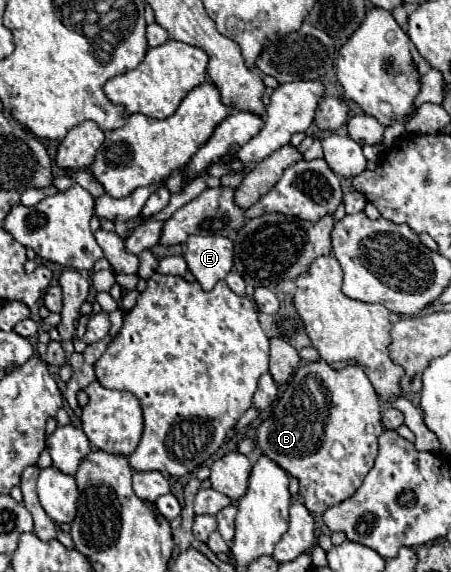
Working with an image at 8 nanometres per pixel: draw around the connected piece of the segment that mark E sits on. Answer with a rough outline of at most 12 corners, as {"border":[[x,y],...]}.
{"border":[[190,235],[184,259],[204,291],[228,275],[228,237]]}

